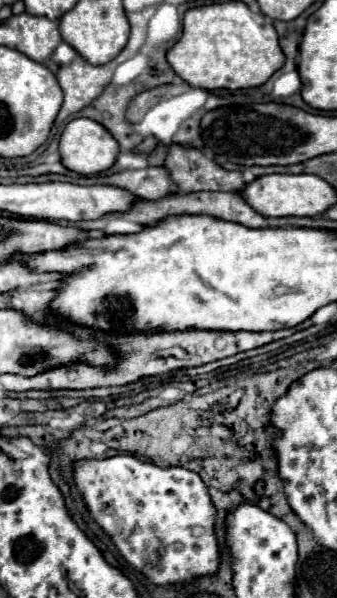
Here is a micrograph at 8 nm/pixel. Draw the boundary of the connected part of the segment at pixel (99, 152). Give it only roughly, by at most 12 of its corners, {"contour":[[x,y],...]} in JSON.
{"contour":[[91,118],[71,120],[61,164],[81,176],[113,166],[117,140]]}

